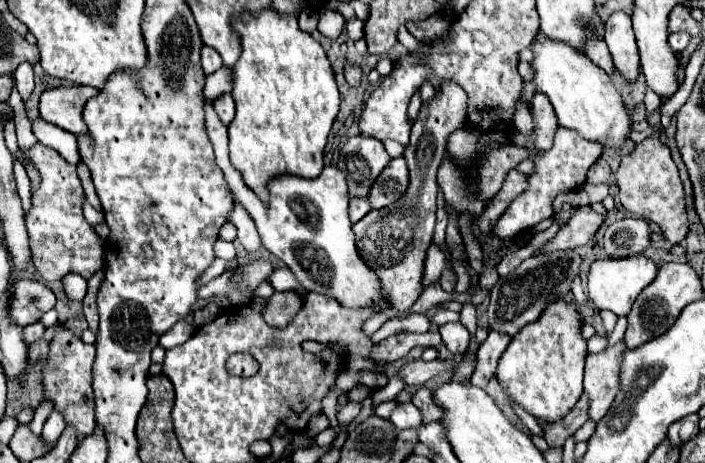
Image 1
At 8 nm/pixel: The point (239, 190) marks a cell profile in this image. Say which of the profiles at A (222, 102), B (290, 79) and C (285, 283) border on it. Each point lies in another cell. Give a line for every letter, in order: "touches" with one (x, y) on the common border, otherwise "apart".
A: touches (218, 115)
B: touches (267, 180)
C: touches (296, 279)

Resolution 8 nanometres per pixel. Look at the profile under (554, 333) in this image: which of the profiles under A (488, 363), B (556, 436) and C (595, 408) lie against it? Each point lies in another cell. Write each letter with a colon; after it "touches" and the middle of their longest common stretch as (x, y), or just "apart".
A: touches (501, 356)
B: touches (565, 414)
C: touches (583, 372)

